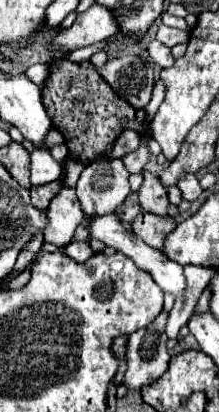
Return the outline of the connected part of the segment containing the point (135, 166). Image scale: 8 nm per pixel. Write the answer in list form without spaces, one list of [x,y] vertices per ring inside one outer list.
[[[142,137],[140,147],[138,147],[134,153],[128,153],[128,155],[122,157],[122,163],[124,163],[124,167],[128,169],[128,173],[140,173],[142,167],[148,163],[148,151],[146,151],[148,141],[148,138]]]

